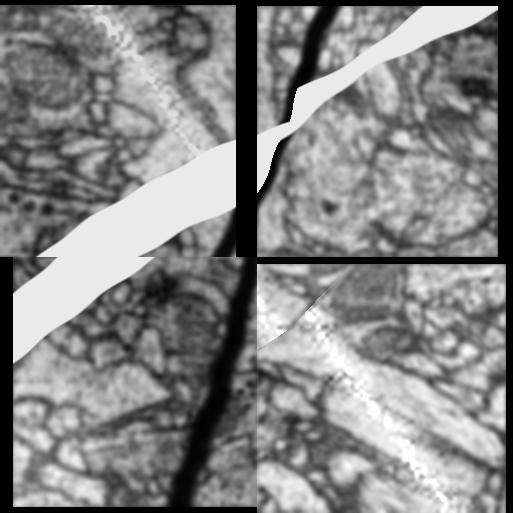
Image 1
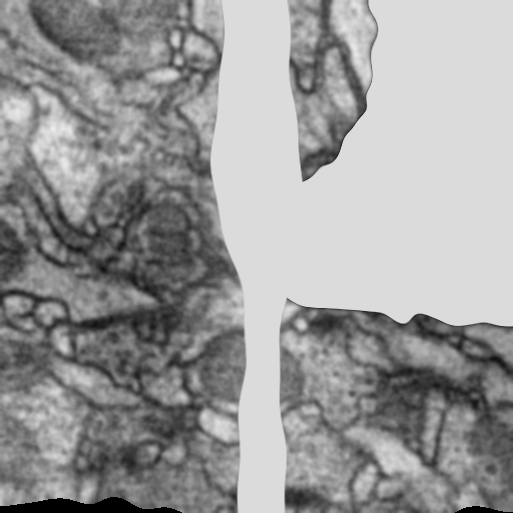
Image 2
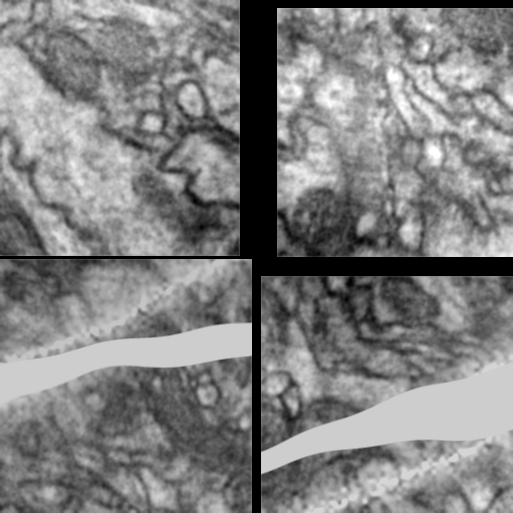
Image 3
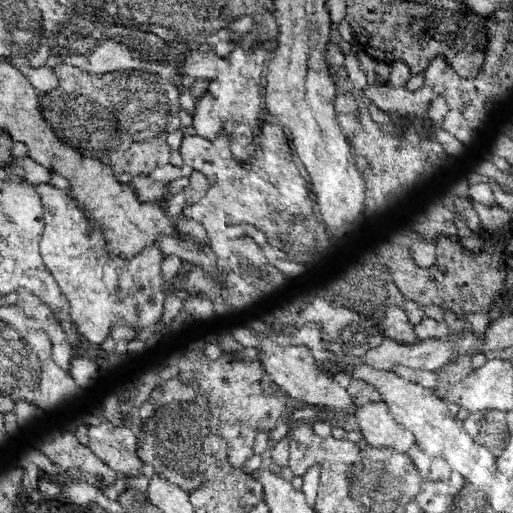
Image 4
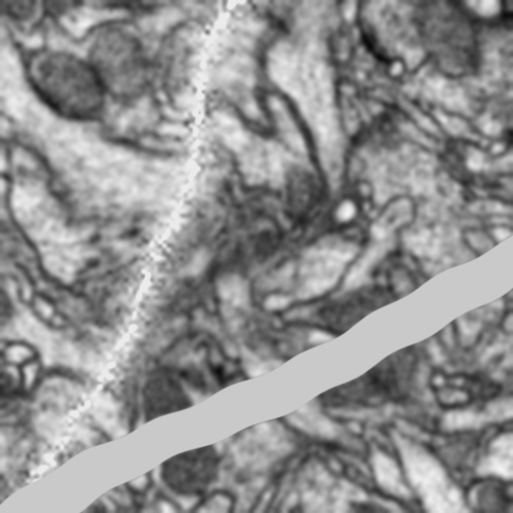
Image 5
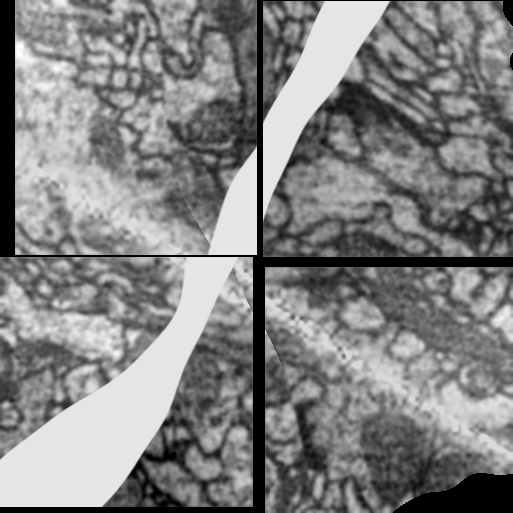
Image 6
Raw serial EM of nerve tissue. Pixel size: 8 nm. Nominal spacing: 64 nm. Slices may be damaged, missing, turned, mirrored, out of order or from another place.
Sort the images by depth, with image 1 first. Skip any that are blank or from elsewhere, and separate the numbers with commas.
1, 2, 4, 5, 3, 6

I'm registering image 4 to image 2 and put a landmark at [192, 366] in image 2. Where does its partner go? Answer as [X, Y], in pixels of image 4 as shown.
[145, 431]

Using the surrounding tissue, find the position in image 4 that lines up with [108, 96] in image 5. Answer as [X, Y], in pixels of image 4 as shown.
[126, 140]

